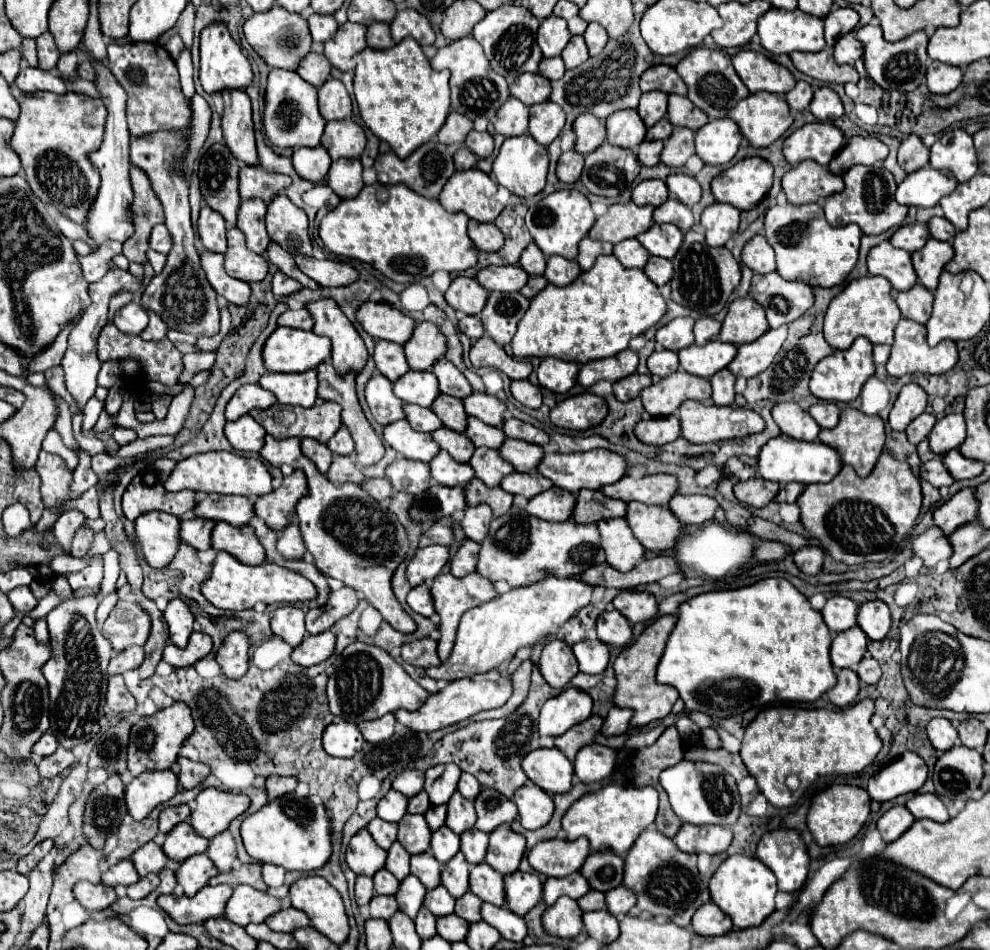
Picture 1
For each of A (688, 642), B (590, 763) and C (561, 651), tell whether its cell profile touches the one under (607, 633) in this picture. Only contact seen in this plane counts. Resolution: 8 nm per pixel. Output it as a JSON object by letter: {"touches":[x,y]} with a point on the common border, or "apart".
{"A":"apart","B":"apart","C":"apart"}

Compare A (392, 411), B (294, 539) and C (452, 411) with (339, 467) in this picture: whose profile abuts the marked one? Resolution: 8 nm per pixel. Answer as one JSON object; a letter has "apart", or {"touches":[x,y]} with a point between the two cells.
{"A":"apart","B":"apart","C":"apart"}

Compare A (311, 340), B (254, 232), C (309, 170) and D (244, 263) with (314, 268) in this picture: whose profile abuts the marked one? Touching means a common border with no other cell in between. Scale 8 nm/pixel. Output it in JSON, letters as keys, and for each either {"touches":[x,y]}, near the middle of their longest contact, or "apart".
{"A":"apart","B":"apart","C":"apart","D":"apart"}

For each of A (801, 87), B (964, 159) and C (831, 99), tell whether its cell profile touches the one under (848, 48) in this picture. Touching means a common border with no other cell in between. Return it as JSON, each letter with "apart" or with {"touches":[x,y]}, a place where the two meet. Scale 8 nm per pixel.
{"A":"apart","B":"apart","C":"apart"}

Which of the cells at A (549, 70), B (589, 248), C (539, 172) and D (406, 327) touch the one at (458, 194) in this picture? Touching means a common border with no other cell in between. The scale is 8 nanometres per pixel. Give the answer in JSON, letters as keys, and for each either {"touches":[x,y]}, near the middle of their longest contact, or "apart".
{"A":"apart","B":"apart","C":{"touches":[493,179]},"D":"apart"}

